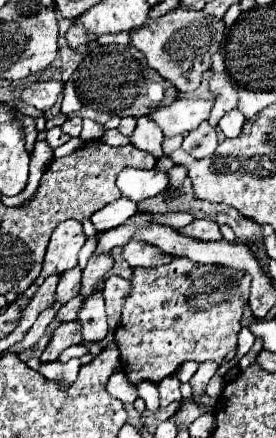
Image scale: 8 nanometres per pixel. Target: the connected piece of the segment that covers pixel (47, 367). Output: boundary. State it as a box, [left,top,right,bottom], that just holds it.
[38,359,80,385]

